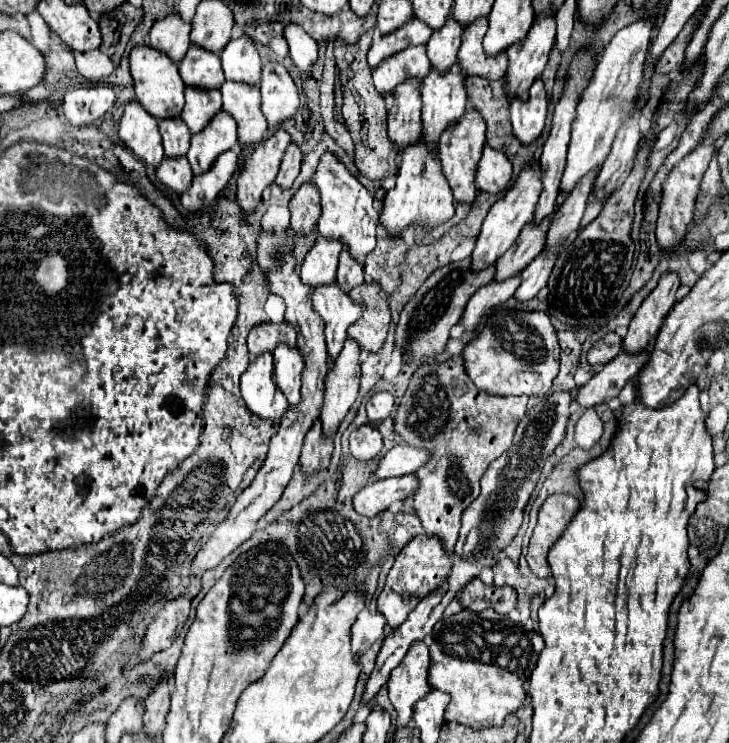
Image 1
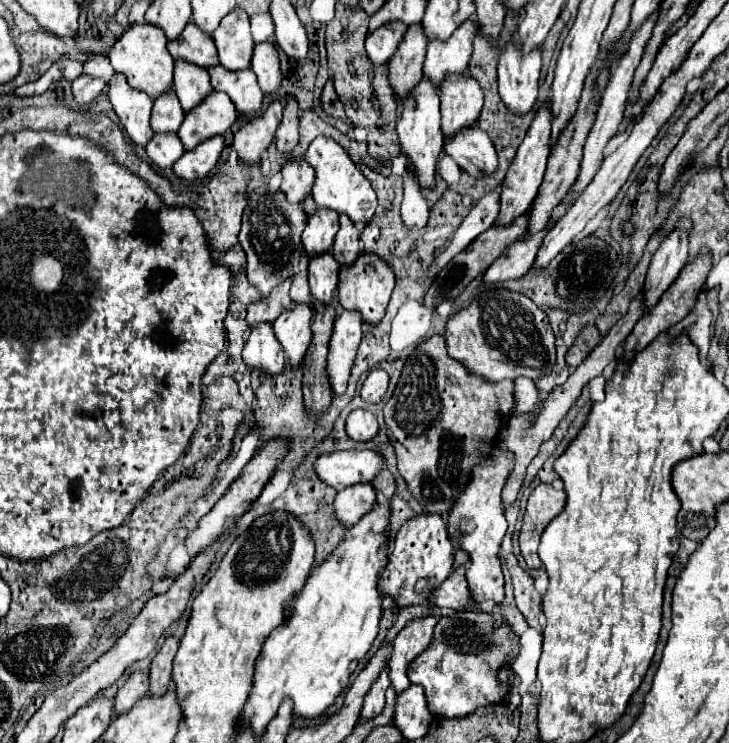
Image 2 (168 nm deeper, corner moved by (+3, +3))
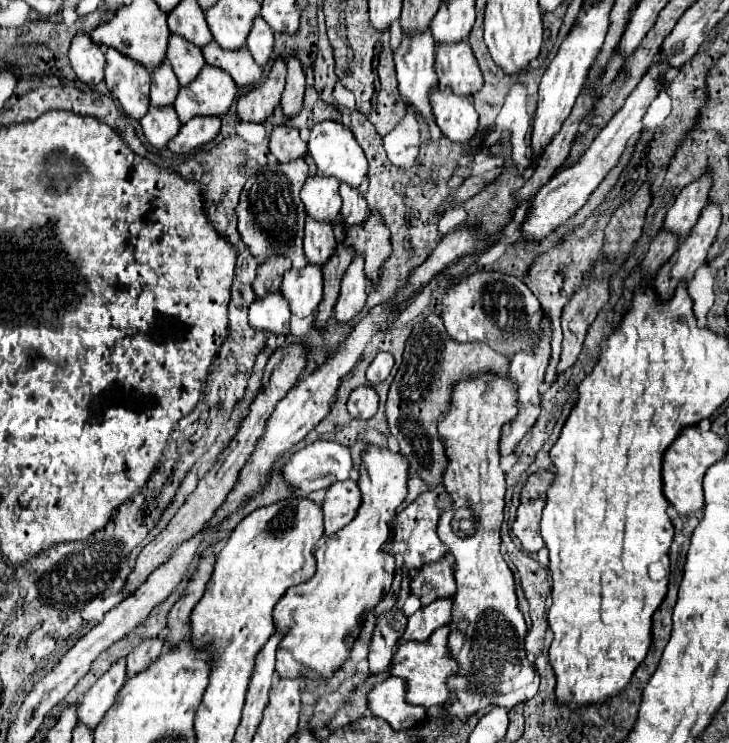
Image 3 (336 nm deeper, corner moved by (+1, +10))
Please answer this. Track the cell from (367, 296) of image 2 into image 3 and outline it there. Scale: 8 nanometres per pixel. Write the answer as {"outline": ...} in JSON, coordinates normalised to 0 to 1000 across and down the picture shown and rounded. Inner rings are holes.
{"outline":[[[509,285],[498,301],[479,304],[473,328],[484,331],[490,342],[501,342],[501,369],[509,380],[520,380],[520,363],[536,342],[534,310],[525,293]]]}

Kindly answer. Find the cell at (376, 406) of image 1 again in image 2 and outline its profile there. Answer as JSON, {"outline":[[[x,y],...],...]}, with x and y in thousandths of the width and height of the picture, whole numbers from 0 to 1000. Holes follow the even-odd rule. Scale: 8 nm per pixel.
{"outline":[[[512,497],[503,505],[503,510],[501,510],[498,521],[495,521],[498,540],[520,542],[525,537],[525,532],[531,529],[531,518],[534,518],[534,505],[528,499],[523,499],[523,497]]]}

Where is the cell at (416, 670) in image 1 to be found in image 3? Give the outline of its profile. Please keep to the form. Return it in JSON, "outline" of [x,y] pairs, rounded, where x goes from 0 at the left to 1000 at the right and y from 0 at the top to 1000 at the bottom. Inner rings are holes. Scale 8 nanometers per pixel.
{"outline":[[[599,805],[588,816],[575,818],[567,829],[561,829],[561,840],[550,861],[583,864],[599,845],[616,837],[619,837],[619,808]]]}

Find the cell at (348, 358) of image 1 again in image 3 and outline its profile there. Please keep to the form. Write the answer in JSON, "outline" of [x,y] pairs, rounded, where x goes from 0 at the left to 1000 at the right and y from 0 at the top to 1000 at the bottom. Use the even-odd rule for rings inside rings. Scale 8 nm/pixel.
{"outline":[[[487,345],[468,377],[468,393],[460,409],[460,428],[473,433],[487,428],[503,401],[503,374],[498,366],[498,345]]]}

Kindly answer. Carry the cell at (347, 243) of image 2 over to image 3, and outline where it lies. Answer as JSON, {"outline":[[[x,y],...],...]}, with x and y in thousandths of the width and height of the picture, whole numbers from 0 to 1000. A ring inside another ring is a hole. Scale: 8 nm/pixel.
{"outline":[[[471,245],[468,248],[468,266],[471,266],[468,291],[471,291],[473,304],[495,301],[506,291],[503,269],[501,269],[501,264],[498,264],[498,258],[492,253],[484,253],[484,250]]]}

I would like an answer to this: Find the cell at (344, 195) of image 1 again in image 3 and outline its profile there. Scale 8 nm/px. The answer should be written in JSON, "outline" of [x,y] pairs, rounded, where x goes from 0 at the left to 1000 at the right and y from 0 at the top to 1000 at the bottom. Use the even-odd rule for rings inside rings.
{"outline":[[[460,162],[435,164],[427,172],[421,199],[440,234],[460,237],[462,242],[479,245],[479,250],[492,250],[503,240],[503,213],[501,213],[495,197],[490,194],[484,178],[476,170],[471,170],[468,164],[460,164]]]}

